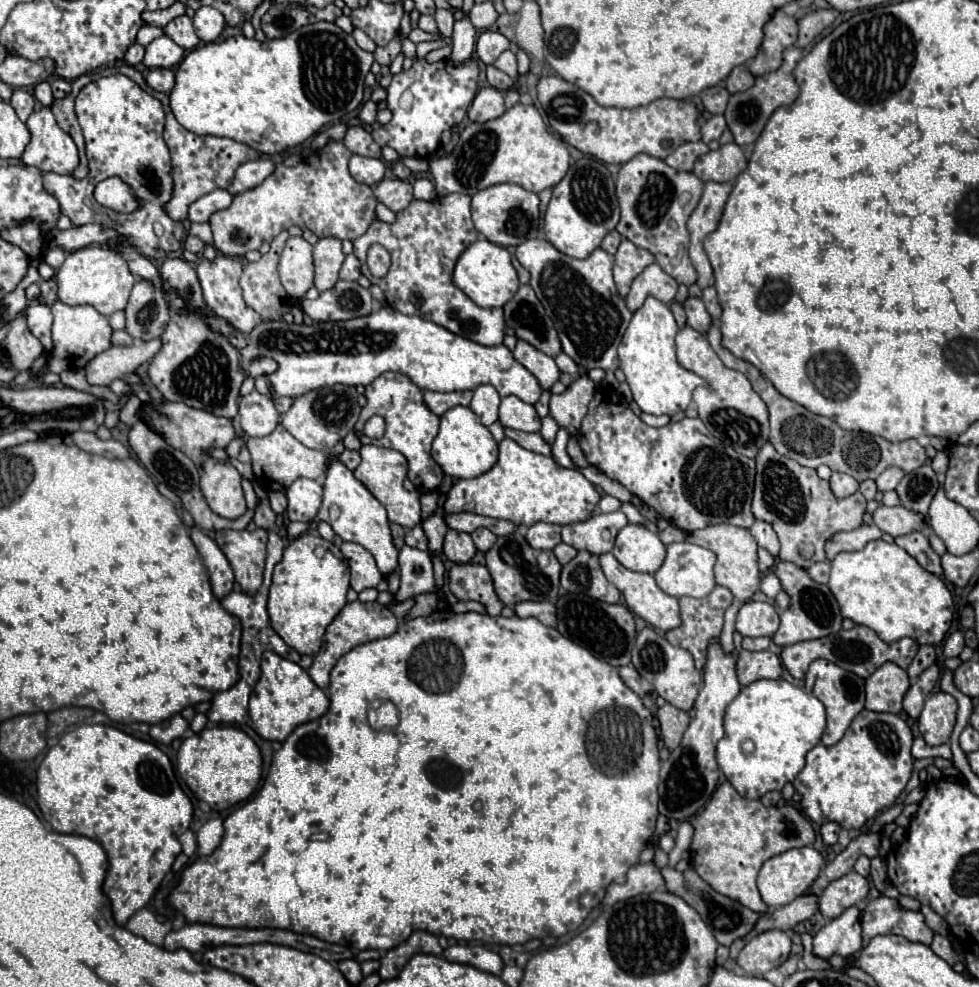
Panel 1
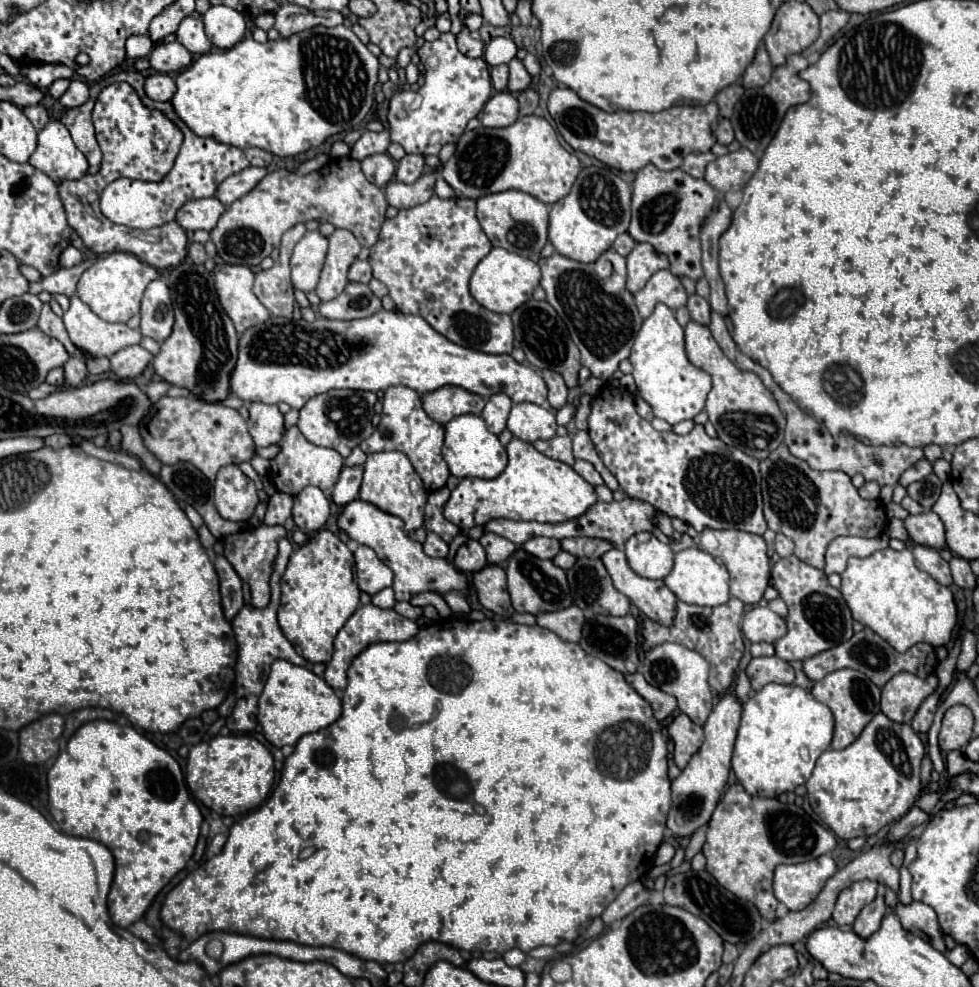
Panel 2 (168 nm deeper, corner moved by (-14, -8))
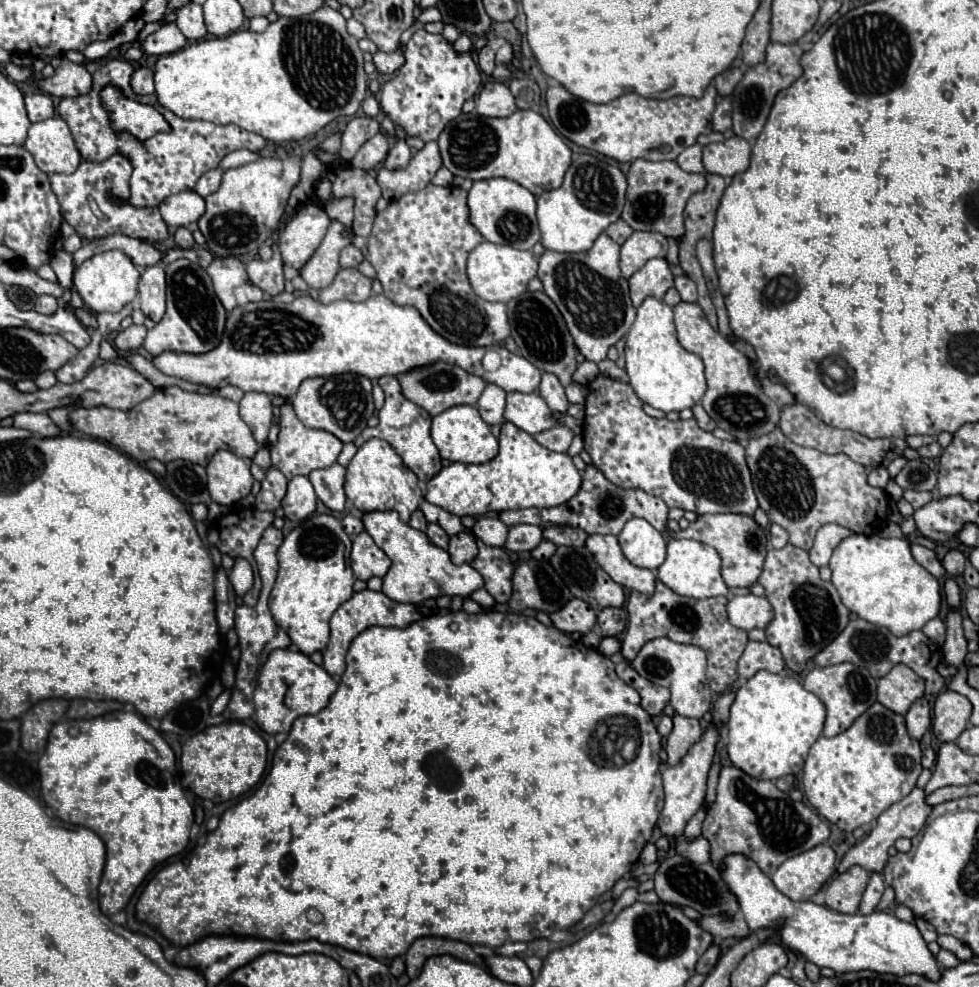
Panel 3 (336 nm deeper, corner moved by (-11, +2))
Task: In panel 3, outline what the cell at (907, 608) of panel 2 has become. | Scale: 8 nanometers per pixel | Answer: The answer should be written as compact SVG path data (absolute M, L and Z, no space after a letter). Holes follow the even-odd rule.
M851 534L833 550L829 568L833 572L831 582L837 588L841 602L859 618L875 626L885 626L893 634L921 630L931 618L939 614L939 582L915 562L905 538Z

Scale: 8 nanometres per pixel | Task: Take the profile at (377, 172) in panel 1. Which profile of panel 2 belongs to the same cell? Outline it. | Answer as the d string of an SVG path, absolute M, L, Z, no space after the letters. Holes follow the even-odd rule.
M374 154L362 160L362 172L372 184L384 188L394 178L396 166L388 154Z

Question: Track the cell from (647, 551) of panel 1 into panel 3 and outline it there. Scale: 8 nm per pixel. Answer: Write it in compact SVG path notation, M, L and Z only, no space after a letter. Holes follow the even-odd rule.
M631 518L619 534L619 546L631 564L657 570L665 560L667 542L647 520Z

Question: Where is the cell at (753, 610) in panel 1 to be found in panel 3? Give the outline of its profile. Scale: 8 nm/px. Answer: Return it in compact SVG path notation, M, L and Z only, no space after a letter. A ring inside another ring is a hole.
M753 594L733 596L727 602L727 614L729 622L741 630L765 628L767 622L771 622L771 604L767 602L767 598Z

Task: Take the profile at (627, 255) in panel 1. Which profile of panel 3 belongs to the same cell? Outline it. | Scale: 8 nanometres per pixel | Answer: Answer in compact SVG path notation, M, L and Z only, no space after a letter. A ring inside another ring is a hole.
M633 232L621 246L621 274L631 278L647 260L665 258L667 240L659 232Z

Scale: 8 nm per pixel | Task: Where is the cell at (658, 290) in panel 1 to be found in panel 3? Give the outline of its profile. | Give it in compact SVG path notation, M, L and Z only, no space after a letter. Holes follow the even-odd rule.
M651 258L641 270L629 278L629 296L637 308L647 296L661 300L673 286L673 274L665 258Z

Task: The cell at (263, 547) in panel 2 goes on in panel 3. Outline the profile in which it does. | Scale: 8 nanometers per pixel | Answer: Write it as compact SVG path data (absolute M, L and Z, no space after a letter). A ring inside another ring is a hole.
M245 508L245 510L231 512L231 514L215 520L207 534L207 542L211 546L215 546L219 552L229 554L231 558L241 556L251 562L253 572L255 572L255 584L243 596L243 602L247 606L255 606L255 602L259 598L259 590L261 590L261 578L257 576L253 550L259 544L259 538L265 532L265 528L273 522L273 518L275 518L273 512Z

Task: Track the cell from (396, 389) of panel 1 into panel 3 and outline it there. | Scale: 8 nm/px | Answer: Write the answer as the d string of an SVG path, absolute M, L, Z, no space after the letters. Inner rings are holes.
M395 376L379 378L379 386L385 392L385 404L379 410L379 424L375 428L365 428L355 440L355 444L361 446L369 438L381 438L389 442L391 448L401 456L403 464L411 472L415 472L415 476L419 478L419 486L425 488L427 478L431 478L431 474L437 474L441 470L441 456L431 440L431 416L425 410L419 410L419 406L415 406L413 402L407 402L407 398L403 398L399 382L395 382Z

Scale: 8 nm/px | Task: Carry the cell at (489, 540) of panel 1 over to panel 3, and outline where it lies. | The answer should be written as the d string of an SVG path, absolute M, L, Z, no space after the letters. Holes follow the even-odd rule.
M487 516L477 518L473 526L473 534L481 538L487 546L503 546L507 540L507 530L509 528L499 518L487 518Z

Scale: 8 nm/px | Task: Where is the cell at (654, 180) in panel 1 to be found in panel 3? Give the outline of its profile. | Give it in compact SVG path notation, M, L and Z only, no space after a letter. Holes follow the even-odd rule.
M635 160L627 172L627 202L621 218L633 230L655 230L663 236L679 238L683 234L683 206L693 192L703 190L703 174L689 174L677 166L677 162L651 162Z

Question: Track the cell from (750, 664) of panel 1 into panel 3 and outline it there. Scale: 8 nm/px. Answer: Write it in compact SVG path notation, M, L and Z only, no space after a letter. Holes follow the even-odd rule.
M749 642L743 656L739 658L737 672L741 678L751 678L759 670L781 672L785 668L783 656L769 642Z

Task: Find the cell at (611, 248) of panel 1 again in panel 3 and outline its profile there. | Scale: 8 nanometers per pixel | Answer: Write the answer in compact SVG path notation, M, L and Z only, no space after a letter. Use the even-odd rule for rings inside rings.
M619 218L617 222L613 222L613 224L605 230L605 234L611 236L617 244L623 244L623 242L633 234L633 230L631 230L631 226L627 226L627 224Z

